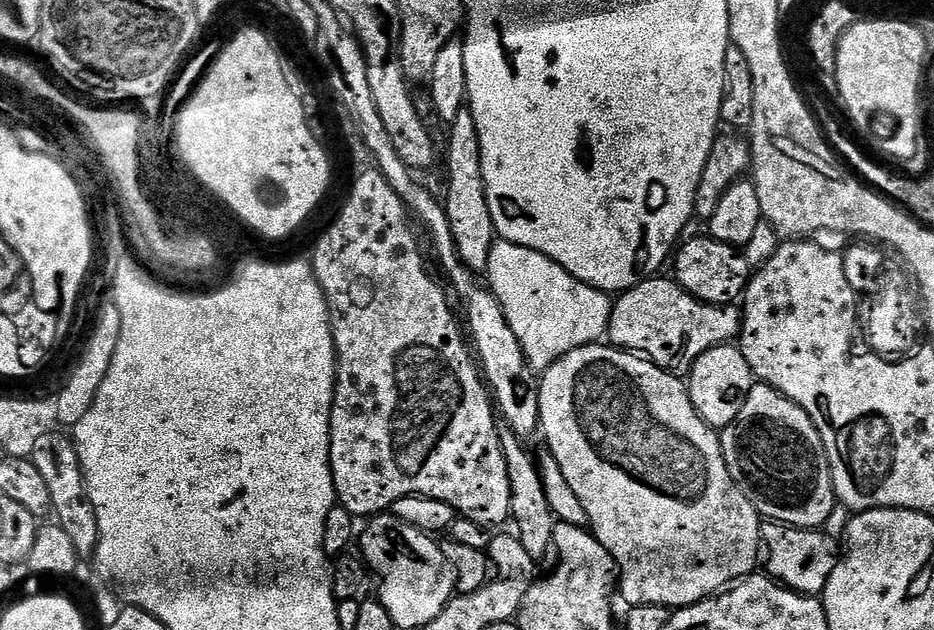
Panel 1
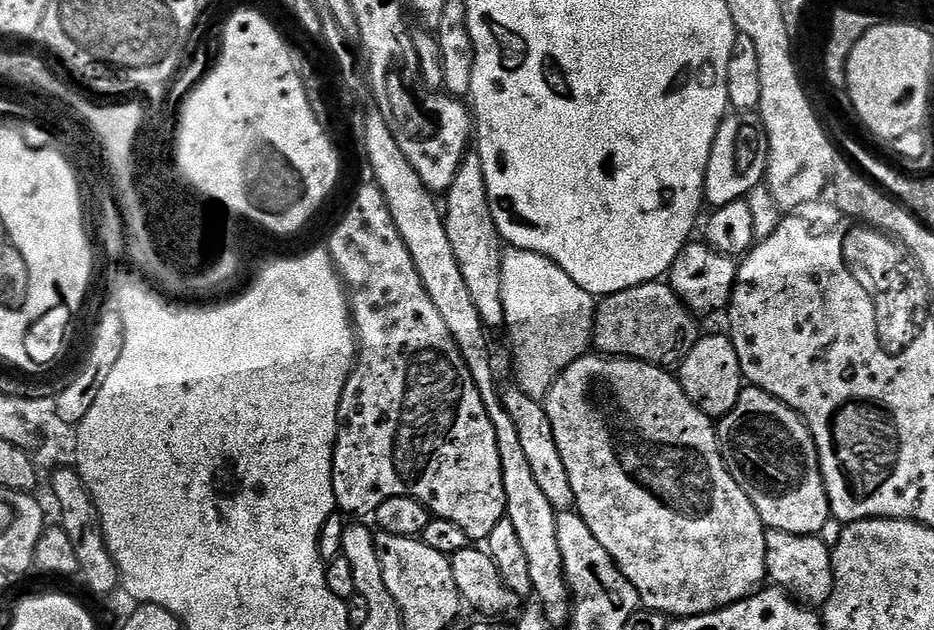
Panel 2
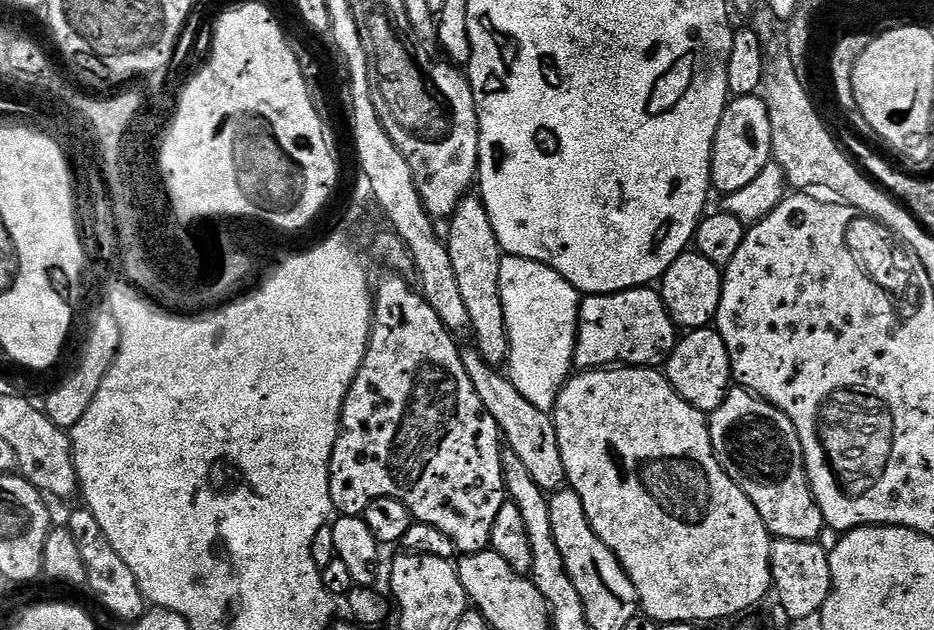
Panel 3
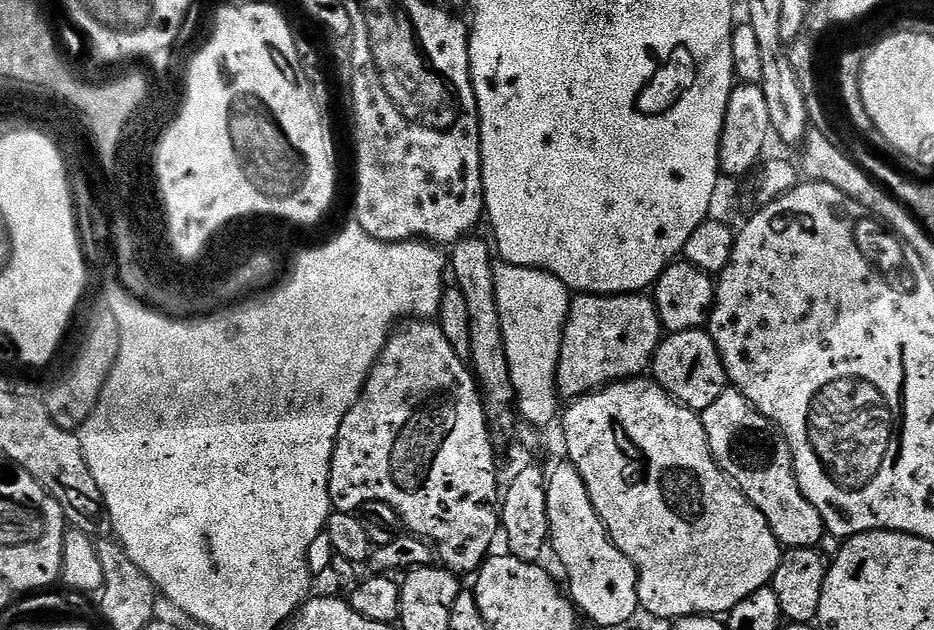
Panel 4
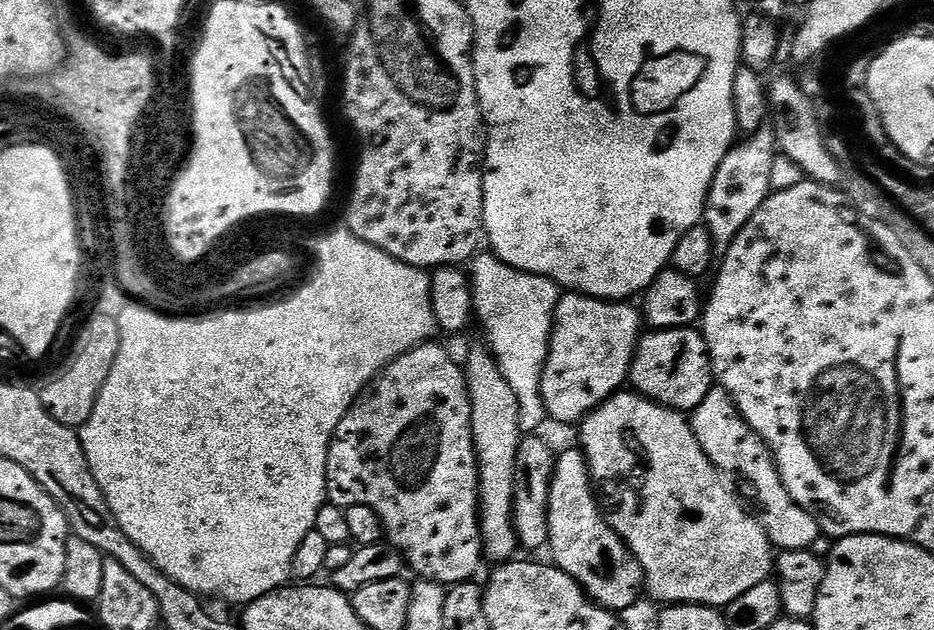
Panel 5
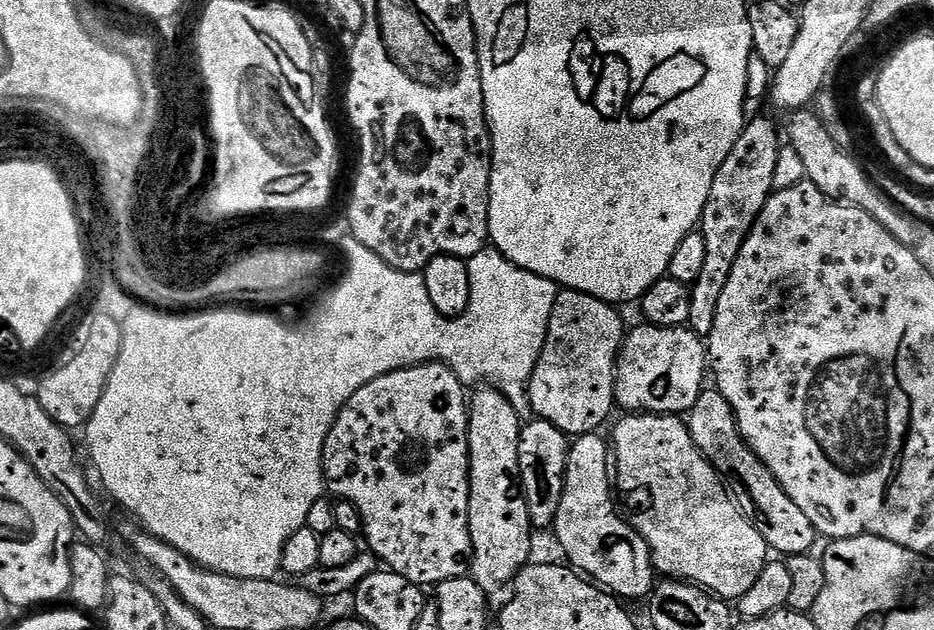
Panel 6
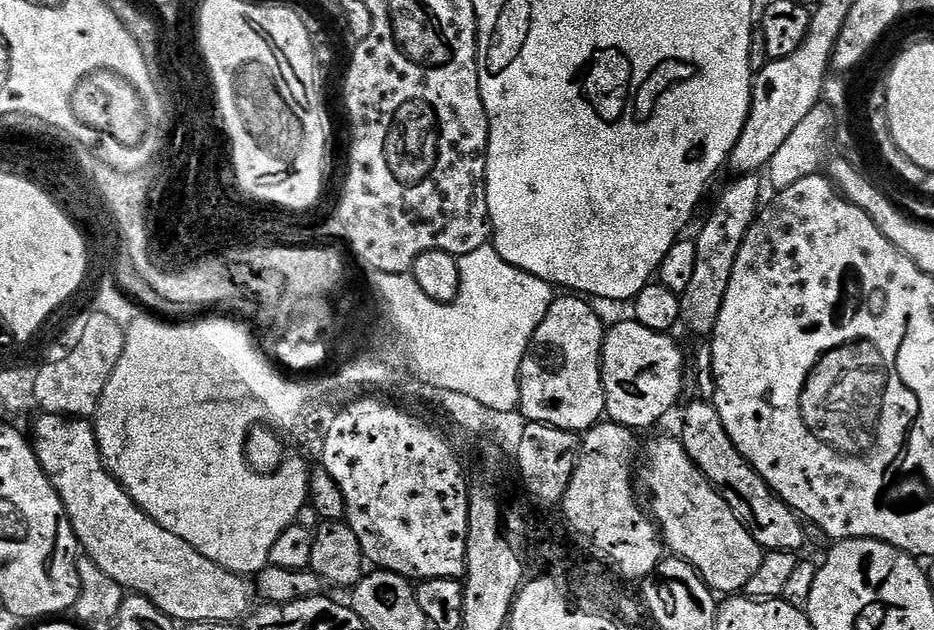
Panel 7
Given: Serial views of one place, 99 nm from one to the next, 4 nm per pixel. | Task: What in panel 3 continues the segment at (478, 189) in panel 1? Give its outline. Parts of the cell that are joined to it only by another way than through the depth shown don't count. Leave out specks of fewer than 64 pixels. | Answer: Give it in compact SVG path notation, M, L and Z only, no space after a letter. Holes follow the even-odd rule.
M469 194L460 201L459 206L454 210L454 214L447 221L448 224L448 236L446 232L446 243L448 246L448 253L450 254L450 262L454 265L454 275L458 278L458 287L461 290L462 298L465 299L466 310L470 313L470 336L473 336L474 347L480 352L480 357L490 365L504 366L508 363L508 351L510 350L510 338L508 337L508 331L506 330L506 310L502 310L502 298L500 297L500 267L502 266L502 249L498 238L494 234L494 226L490 222L490 214L486 210L483 200L479 195Z

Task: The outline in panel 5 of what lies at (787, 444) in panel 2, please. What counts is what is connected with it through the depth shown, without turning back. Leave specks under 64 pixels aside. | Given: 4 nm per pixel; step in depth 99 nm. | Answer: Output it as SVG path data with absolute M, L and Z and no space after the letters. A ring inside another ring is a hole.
M713 386L690 413L690 423L698 446L702 446L706 458L710 458L712 465L734 485L744 507L768 535L768 541L786 552L811 549L822 535L818 522L790 498L768 443L742 418L726 389Z

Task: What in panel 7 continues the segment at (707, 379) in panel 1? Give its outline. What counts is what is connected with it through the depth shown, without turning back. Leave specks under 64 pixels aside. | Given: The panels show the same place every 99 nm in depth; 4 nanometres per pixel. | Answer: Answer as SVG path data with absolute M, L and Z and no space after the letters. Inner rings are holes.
M628 318L613 328L611 325L605 331L600 355L600 373L604 387L604 410L611 423L641 430L640 428L648 428L651 424L658 423L676 403L681 403L680 391L684 388L684 356L672 338L667 332L646 330L646 326L642 326L634 318Z

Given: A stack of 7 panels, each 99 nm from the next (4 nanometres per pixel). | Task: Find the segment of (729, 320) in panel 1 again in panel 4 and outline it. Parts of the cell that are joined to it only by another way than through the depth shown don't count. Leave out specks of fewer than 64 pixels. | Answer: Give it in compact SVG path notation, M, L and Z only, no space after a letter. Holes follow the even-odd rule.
M577 295L562 334L556 390L565 401L571 402L617 380L643 377L651 369L661 339L656 301L651 295Z

